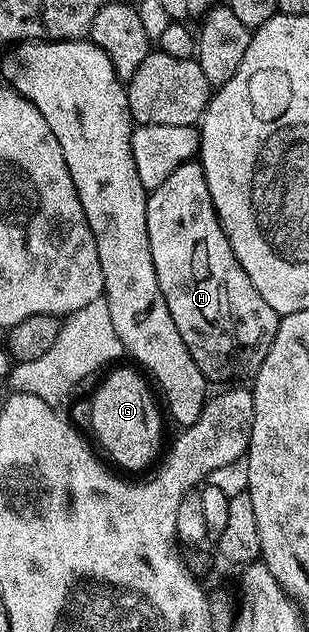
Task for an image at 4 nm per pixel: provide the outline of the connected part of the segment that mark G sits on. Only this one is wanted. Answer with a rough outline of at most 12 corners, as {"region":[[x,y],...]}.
{"region":[[133,371],[91,395],[91,431],[125,471],[158,462],[161,411]]}

